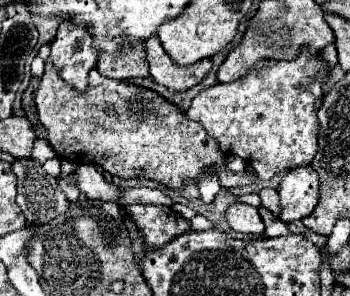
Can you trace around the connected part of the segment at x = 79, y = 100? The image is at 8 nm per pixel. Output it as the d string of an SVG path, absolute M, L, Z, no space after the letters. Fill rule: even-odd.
M46 59L46 71L34 101L38 119L48 129L48 141L58 157L76 165L100 165L104 171L122 179L156 179L170 189L182 189L186 179L196 183L204 171L218 173L220 185L226 189L252 185L256 181L254 173L232 173L228 169L228 157L220 151L216 139L198 123L186 119L176 105L158 93L132 83L114 83L114 79L100 75L96 69L90 71L88 79L88 91L76 95L76 91L56 75L50 59Z

